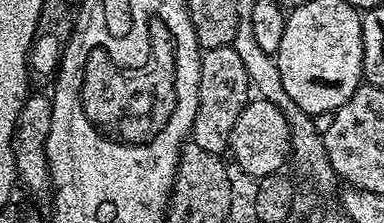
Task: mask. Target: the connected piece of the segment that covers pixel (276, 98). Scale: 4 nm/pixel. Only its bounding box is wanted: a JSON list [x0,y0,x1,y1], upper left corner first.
[232,17,338,187]

